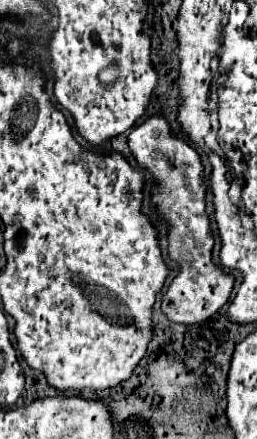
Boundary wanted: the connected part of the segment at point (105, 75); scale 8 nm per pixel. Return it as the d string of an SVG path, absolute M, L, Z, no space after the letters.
M115 63L106 66L99 74L100 84L105 86L114 83L119 77L119 74L115 74L117 70L118 67Z

